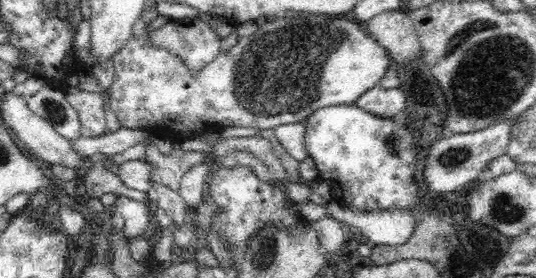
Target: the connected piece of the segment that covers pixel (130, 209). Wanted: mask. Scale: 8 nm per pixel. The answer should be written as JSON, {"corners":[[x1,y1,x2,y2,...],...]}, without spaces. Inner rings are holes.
{"corners":[[127,196,116,197,114,212,125,220,123,235,127,240,141,237,149,228,149,213,145,202]]}

